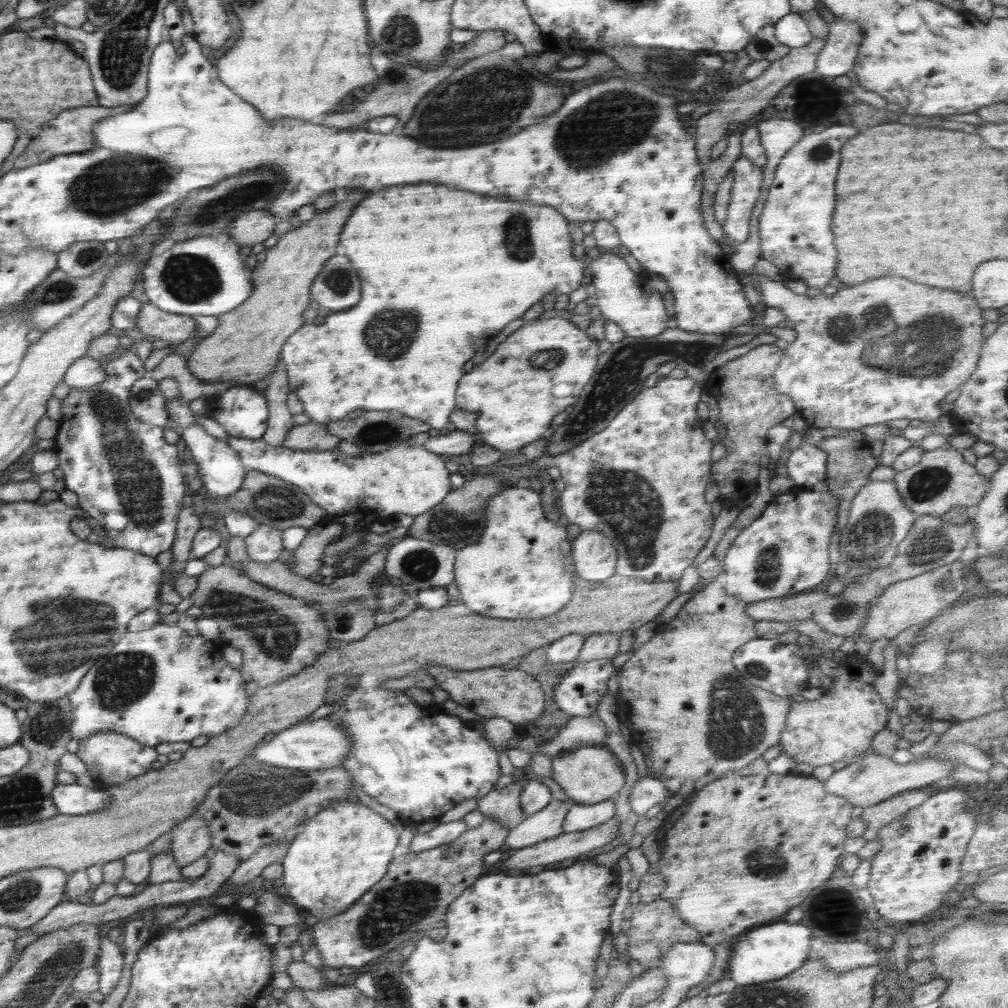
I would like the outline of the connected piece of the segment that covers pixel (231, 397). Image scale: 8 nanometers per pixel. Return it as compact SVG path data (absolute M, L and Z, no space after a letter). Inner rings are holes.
M232 386L220 395L220 400L216 400L212 418L224 427L229 436L241 439L260 439L267 429L267 418L269 417L268 401L263 392L257 392L251 386Z

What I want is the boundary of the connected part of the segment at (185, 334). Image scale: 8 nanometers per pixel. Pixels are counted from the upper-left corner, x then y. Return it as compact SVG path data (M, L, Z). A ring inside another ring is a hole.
M142 305L136 328L143 336L164 339L172 344L179 344L188 338L198 338L197 324L190 315L169 313L160 310L156 305Z

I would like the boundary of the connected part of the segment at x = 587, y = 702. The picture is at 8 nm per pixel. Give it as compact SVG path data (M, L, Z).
M610 658L578 662L578 665L564 673L561 680L555 685L555 688L552 688L552 696L557 706L562 711L567 712L568 715L573 717L590 716L596 713L600 699L607 691L607 681L614 674L616 672Z

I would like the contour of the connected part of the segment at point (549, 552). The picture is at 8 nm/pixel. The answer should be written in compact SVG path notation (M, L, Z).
M508 486L496 496L489 498L485 510L485 527L481 533L481 538L473 544L457 550L454 565L454 582L460 592L458 600L464 603L472 612L472 614L484 615L496 619L530 619L536 620L556 614L561 608L564 608L569 602L574 602L576 596L575 581L580 578L575 571L575 562L572 560L571 552L573 544L568 542L567 527L560 523L551 521L542 513L541 493L532 488Z

